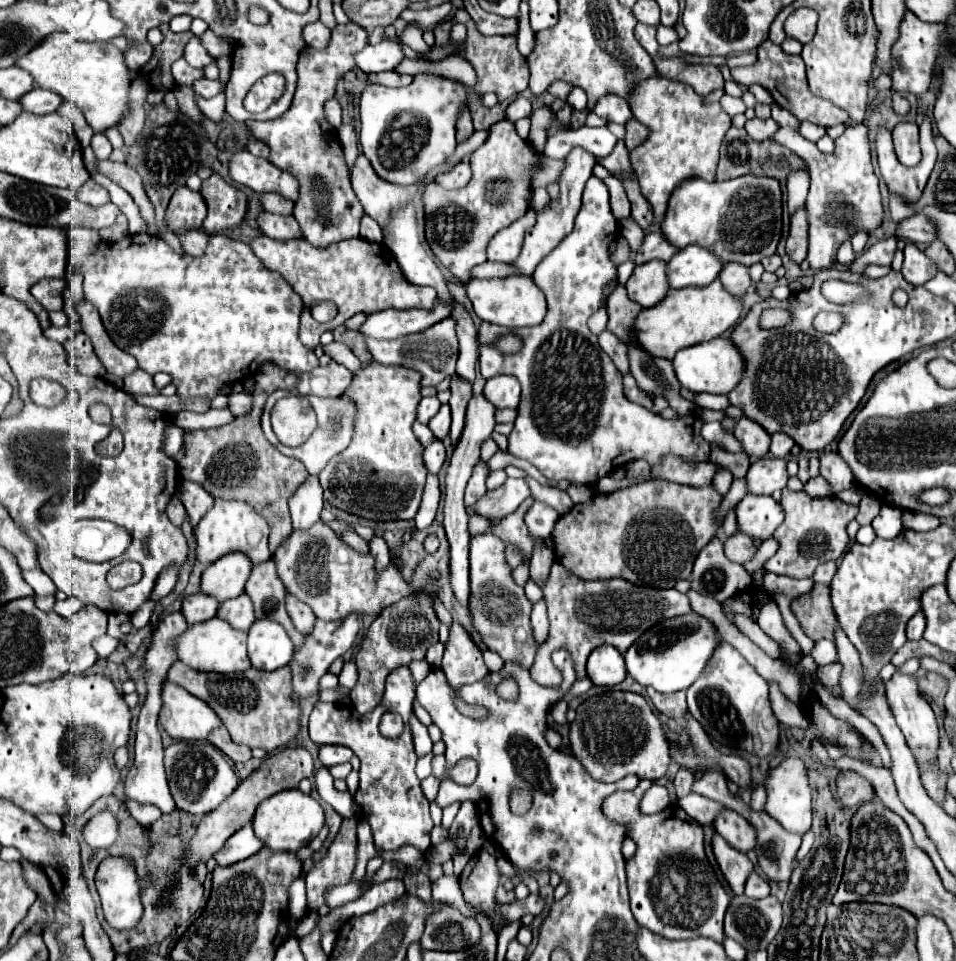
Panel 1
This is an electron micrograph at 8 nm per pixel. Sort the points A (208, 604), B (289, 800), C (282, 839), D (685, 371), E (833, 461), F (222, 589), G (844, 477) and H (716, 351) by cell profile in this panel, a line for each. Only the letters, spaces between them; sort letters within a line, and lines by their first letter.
A
B C
D H
E G
F

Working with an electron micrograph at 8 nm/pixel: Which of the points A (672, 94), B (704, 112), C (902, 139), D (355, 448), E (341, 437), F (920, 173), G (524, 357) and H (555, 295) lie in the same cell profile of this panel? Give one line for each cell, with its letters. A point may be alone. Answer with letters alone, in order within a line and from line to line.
A B
C
D
E
F
G H

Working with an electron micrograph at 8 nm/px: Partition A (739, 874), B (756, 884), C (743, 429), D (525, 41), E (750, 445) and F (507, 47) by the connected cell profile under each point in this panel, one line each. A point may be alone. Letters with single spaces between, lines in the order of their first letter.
A
B
C E
D
F

